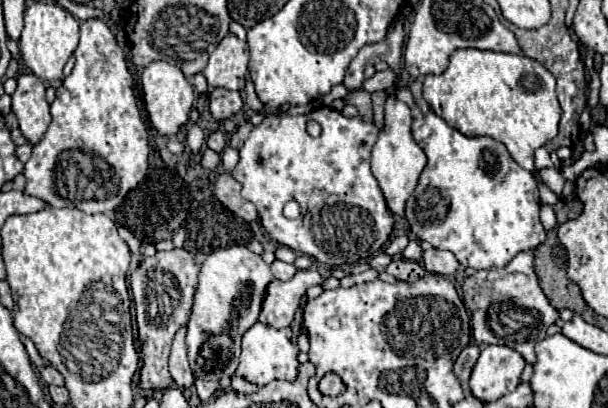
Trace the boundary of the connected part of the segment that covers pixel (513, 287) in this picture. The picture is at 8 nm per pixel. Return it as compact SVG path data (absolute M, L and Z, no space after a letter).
M533 251L515 255L509 265L501 269L477 271L463 283L463 301L471 311L471 329L475 343L507 345L519 351L527 363L535 363L533 347L545 337L549 325L559 319L559 311L551 307L545 293L539 287L533 269Z

